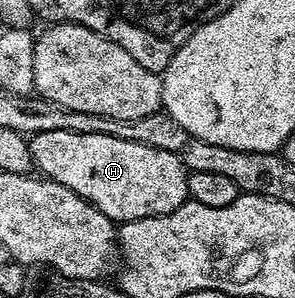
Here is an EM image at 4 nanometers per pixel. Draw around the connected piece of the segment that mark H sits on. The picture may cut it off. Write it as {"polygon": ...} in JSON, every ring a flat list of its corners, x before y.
{"polygon":[[50,130,30,135,31,161,40,175,71,189,115,224,171,214,188,201,188,171,175,154,104,134]]}

